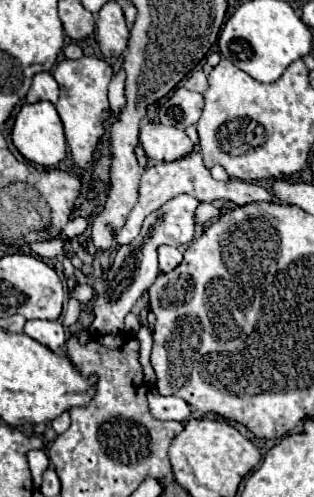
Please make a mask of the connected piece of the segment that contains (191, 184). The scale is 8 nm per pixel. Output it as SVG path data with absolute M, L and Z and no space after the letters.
M194 125L186 127L186 135L190 137L194 149L186 155L186 157L180 157L172 163L156 163L152 167L148 167L142 175L142 183L140 183L140 201L138 205L132 209L132 213L128 215L128 221L126 225L120 229L120 233L116 235L116 245L128 245L132 239L136 239L136 235L140 233L140 227L142 227L142 221L146 219L148 213L160 209L164 203L168 203L170 199L174 199L176 195L182 195L182 193L188 193L192 197L196 197L198 201L218 201L218 199L226 199L226 201L232 201L236 205L250 205L250 203L260 203L260 201L268 201L268 203L280 203L280 199L266 187L262 185L256 185L256 183L248 183L248 181L236 181L232 179L230 183L222 183L222 181L216 181L210 171L206 169L206 165L202 163L202 153L198 149L198 133Z

